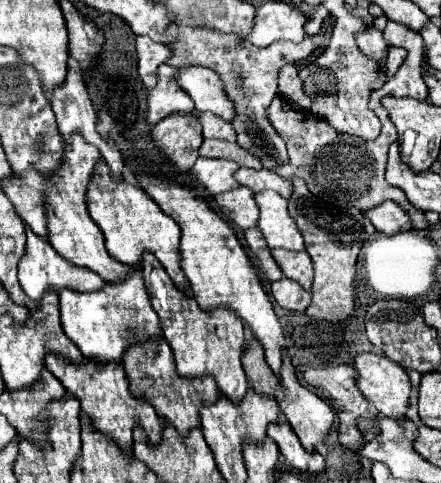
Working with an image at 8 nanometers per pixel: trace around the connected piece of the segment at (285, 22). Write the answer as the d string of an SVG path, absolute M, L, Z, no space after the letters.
M265 2L257 6L253 28L247 36L239 36L243 44L269 46L277 40L301 42L305 38L303 12L287 2Z

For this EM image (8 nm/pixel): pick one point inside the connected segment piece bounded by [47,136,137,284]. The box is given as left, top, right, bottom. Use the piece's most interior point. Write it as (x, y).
(72, 233)

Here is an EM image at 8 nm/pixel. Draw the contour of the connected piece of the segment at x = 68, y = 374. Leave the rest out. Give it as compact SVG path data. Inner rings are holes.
M47 356L45 358L45 368L65 386L65 390L75 396L81 402L81 412L89 416L91 424L95 430L101 434L113 438L117 448L127 460L133 460L133 430L135 426L141 426L143 432L147 434L147 440L157 446L161 444L163 436L163 424L151 404L143 400L135 400L129 394L129 380L125 376L125 370L121 364L95 364L91 360L83 360L81 366L69 364L67 360L59 356Z

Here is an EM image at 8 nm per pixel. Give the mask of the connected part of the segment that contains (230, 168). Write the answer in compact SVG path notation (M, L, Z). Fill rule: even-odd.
M197 158L195 166L191 168L193 178L209 192L209 194L221 194L231 188L237 188L233 174L239 166L231 160L217 160L217 158Z

